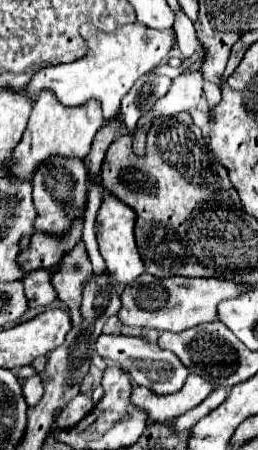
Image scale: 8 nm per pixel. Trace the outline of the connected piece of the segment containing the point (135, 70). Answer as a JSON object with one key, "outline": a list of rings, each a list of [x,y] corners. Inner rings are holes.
{"outline":[[[140,22],[120,26],[114,34],[100,32],[92,24],[84,24],[80,32],[86,40],[86,54],[80,60],[68,64],[40,68],[40,72],[36,72],[36,76],[32,76],[28,84],[28,94],[34,98],[42,90],[52,90],[66,106],[80,106],[90,98],[96,98],[102,104],[106,120],[118,116],[120,100],[124,98],[124,94],[142,74],[156,68],[176,42],[176,34],[172,28],[168,32],[160,32],[156,28],[146,28]]]}

